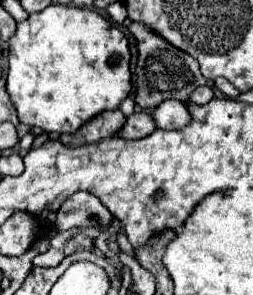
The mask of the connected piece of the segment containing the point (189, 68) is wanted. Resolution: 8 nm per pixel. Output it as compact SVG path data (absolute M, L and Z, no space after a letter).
M130 23L128 29L132 31L132 35L138 41L138 67L136 67L136 79L134 79L134 87L136 87L136 103L140 107L148 107L148 109L156 109L162 101L166 99L178 99L178 101L188 101L190 93L200 87L200 85L208 85L208 87L216 87L210 79L202 77L198 61L194 57L190 57L188 53L184 53L182 49L166 43L166 39L162 39L156 31L152 31L148 25L144 23Z

